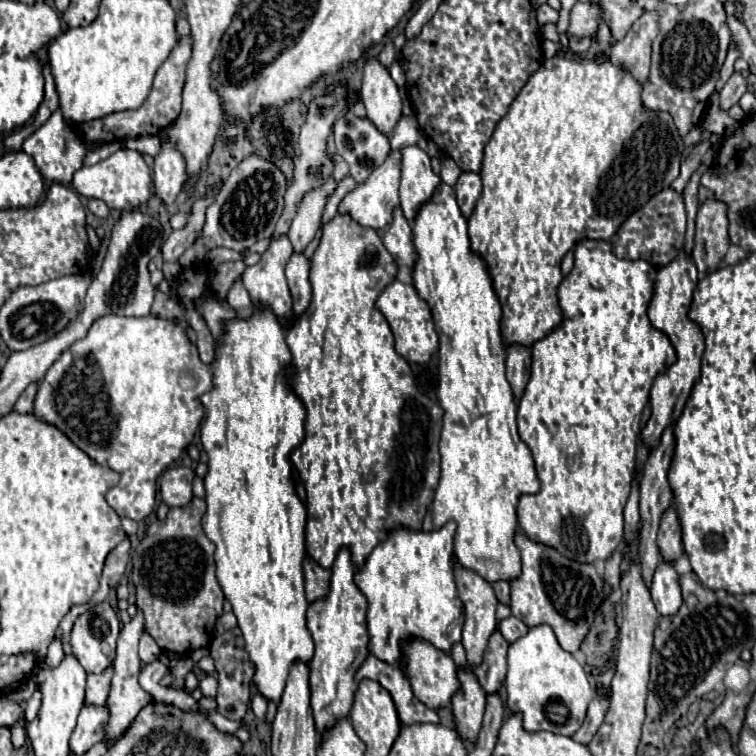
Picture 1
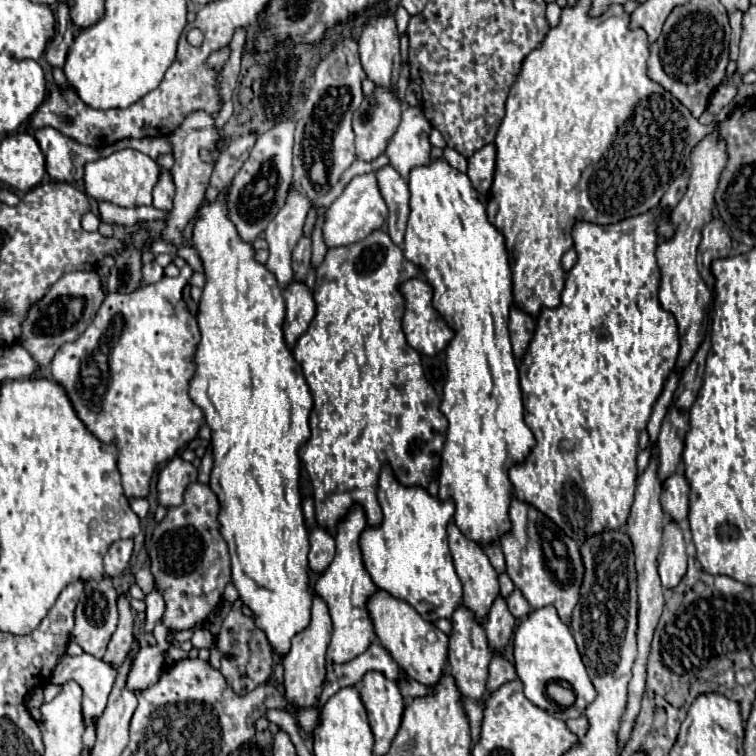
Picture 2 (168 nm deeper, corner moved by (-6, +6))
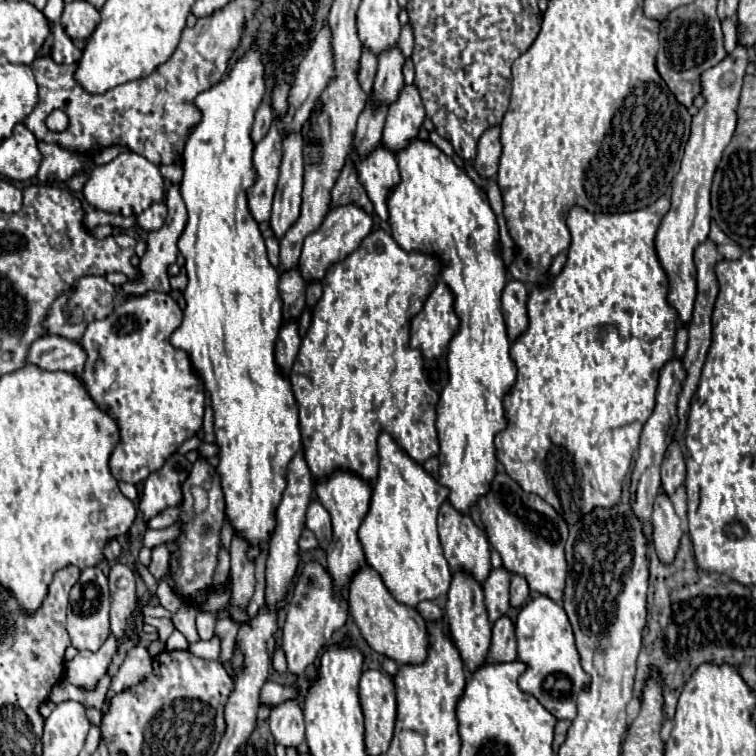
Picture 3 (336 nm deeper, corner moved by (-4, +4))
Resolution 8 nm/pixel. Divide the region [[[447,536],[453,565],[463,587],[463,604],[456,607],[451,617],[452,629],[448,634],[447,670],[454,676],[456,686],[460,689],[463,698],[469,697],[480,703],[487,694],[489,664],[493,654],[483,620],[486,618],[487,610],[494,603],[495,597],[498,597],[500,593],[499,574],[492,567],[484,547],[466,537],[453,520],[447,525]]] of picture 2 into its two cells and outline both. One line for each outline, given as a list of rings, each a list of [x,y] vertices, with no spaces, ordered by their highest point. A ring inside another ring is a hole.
[[[453,520],[447,525],[447,536],[450,553],[453,557],[453,565],[462,582],[463,605],[471,609],[475,617],[483,622],[487,610],[490,609],[495,597],[498,597],[500,593],[499,574],[492,567],[488,555],[484,552],[484,547],[480,546],[477,541],[472,541],[472,539],[466,537]]]
[[[463,604],[456,607],[452,614],[451,622],[452,629],[448,634],[447,670],[454,676],[456,686],[460,689],[463,698],[469,697],[480,703],[487,694],[489,664],[493,654],[486,636],[486,630],[483,622],[480,622],[472,610]]]

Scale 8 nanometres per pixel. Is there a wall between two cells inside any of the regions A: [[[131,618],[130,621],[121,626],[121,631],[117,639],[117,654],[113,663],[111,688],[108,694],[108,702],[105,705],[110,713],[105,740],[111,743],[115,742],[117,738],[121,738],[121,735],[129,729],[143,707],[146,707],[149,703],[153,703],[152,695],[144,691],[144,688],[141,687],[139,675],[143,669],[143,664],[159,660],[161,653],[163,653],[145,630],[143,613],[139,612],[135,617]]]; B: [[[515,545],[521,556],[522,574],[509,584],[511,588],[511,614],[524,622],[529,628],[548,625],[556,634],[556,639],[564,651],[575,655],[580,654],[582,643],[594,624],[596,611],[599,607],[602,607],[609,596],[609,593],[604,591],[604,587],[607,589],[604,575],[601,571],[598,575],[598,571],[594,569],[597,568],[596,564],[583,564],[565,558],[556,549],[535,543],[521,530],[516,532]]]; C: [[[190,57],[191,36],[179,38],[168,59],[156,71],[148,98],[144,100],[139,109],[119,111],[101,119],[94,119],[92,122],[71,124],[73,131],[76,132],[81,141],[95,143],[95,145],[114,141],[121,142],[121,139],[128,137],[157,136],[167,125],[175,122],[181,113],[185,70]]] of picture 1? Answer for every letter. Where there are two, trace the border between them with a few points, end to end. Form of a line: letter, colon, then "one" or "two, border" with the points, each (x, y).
A: two, border (145, 632), (141, 635), (138, 642), (138, 656), (143, 663)
B: one
C: one

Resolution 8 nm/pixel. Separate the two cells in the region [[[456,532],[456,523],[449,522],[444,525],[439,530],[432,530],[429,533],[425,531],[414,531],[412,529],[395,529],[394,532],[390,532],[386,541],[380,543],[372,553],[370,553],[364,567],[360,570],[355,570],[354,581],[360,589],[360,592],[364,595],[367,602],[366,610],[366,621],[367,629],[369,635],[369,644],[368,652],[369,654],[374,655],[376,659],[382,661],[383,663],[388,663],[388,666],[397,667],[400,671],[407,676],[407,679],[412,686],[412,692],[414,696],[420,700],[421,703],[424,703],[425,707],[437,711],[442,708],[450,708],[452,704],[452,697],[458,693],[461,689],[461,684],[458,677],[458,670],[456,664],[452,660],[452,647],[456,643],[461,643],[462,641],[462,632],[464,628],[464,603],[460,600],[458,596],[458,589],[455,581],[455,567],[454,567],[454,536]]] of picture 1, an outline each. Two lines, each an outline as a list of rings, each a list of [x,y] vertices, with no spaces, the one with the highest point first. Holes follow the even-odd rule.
[[[449,522],[444,525],[439,530],[432,530],[429,533],[425,531],[414,531],[412,529],[395,529],[394,532],[390,532],[386,541],[380,543],[372,553],[370,553],[368,559],[366,559],[366,563],[364,563],[364,567],[360,570],[355,570],[354,581],[360,589],[360,592],[364,595],[367,602],[367,610],[366,610],[366,621],[367,621],[367,629],[369,635],[369,644],[368,644],[368,652],[369,654],[374,655],[376,659],[382,661],[383,663],[388,663],[388,666],[397,667],[400,671],[406,676],[406,668],[404,666],[404,649],[405,643],[409,642],[409,640],[413,639],[421,639],[421,641],[426,641],[427,643],[431,643],[432,646],[436,647],[439,651],[444,652],[444,654],[451,655],[452,647],[456,645],[456,643],[461,643],[462,641],[462,632],[464,628],[464,603],[460,600],[460,596],[458,596],[458,589],[455,581],[455,567],[454,567],[454,536],[456,532],[456,523]]]
[[[413,639],[405,643],[404,666],[414,696],[424,703],[425,707],[437,712],[442,708],[450,708],[452,697],[461,689],[458,677],[459,668],[454,664],[451,655],[439,651],[431,643]]]

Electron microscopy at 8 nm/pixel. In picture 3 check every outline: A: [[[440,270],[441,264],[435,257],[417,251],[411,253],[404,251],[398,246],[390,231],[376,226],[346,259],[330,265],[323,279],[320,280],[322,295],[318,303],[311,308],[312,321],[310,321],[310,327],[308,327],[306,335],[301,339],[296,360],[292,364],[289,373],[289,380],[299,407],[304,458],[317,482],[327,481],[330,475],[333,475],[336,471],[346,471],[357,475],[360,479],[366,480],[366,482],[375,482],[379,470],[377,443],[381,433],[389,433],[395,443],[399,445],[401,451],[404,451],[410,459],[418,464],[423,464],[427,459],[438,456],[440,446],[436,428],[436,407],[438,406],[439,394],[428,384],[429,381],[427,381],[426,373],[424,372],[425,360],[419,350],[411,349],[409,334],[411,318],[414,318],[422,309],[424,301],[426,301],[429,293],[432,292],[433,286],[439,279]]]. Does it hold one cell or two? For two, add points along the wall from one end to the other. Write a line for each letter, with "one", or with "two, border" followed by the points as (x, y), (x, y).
A: one

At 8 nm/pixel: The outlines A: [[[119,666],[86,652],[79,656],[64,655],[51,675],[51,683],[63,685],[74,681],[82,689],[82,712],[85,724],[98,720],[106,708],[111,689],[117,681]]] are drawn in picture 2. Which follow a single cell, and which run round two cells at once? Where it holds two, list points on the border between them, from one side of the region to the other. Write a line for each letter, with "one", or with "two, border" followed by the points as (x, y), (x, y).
A: one

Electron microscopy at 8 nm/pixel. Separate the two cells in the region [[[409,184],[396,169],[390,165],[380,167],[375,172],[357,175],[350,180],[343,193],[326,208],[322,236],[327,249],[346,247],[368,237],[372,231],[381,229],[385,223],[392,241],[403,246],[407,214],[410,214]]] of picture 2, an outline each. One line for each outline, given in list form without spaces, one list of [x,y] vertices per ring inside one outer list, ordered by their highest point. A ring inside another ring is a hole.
[[[390,165],[380,167],[376,172],[378,190],[386,203],[388,231],[392,241],[403,246],[404,232],[407,225],[407,214],[410,214],[409,184],[396,169]]]
[[[376,172],[357,175],[350,180],[343,193],[326,208],[322,236],[327,249],[346,247],[381,229],[387,219],[387,207],[378,190]]]

